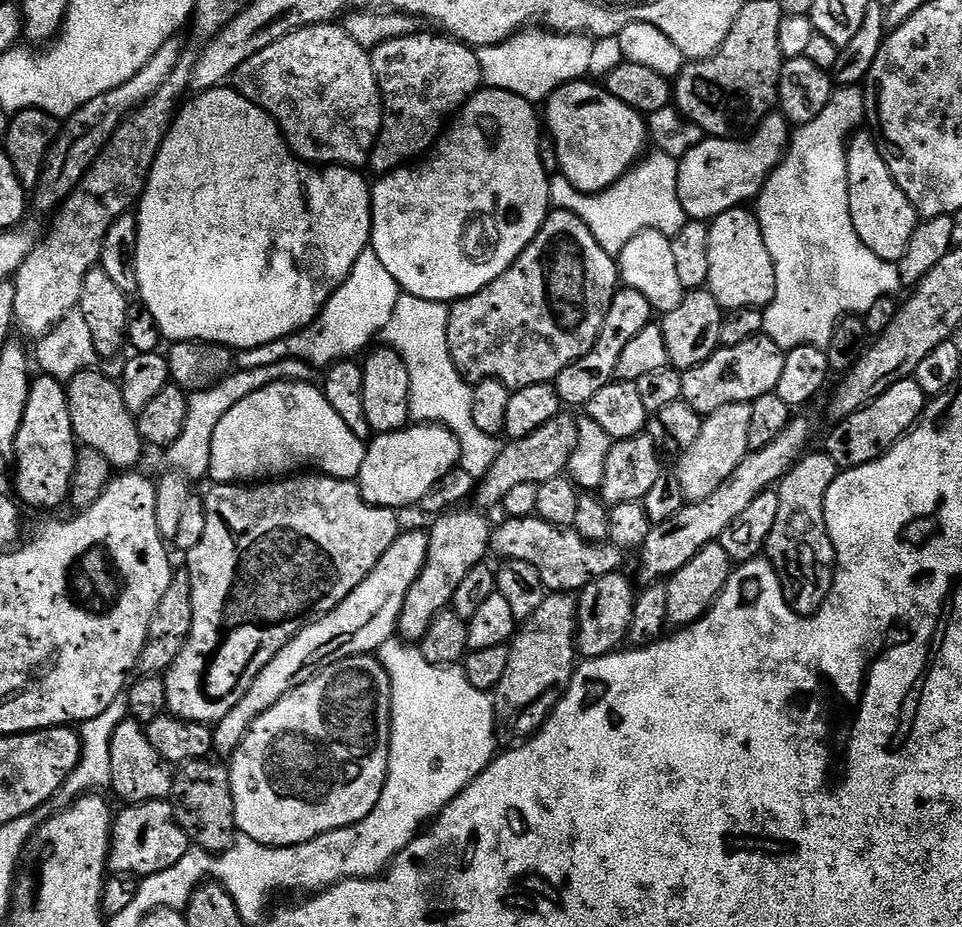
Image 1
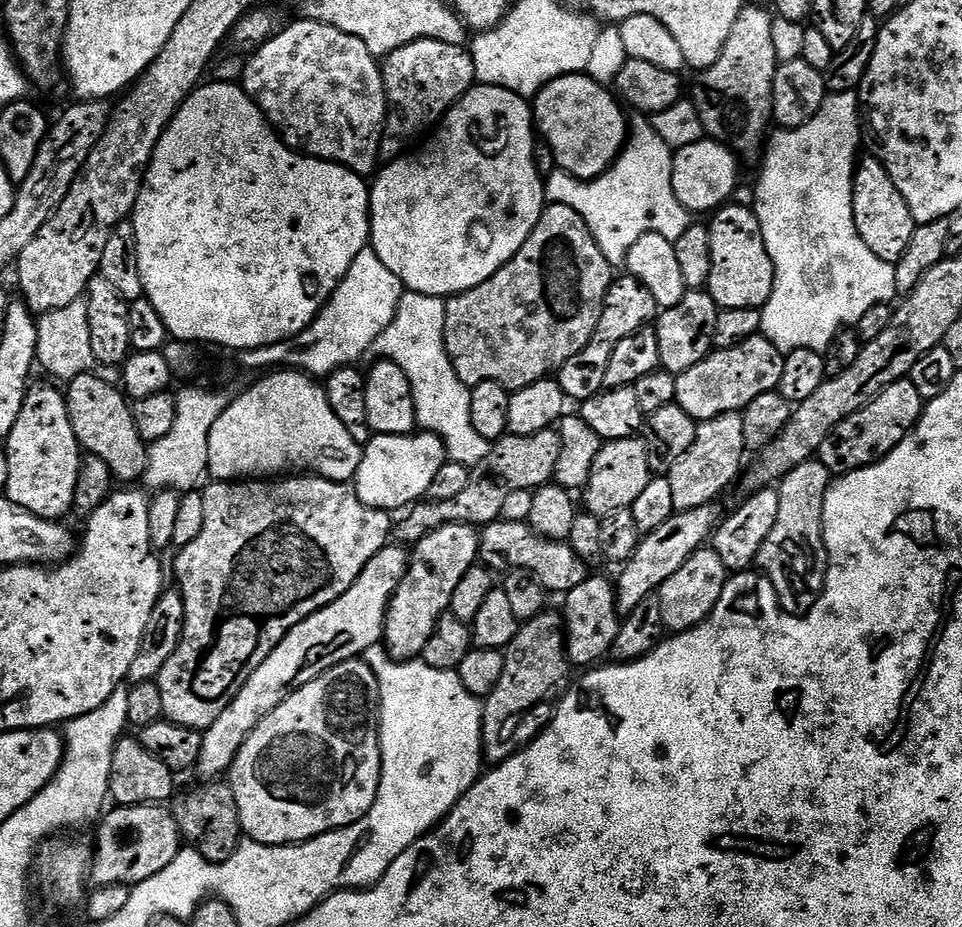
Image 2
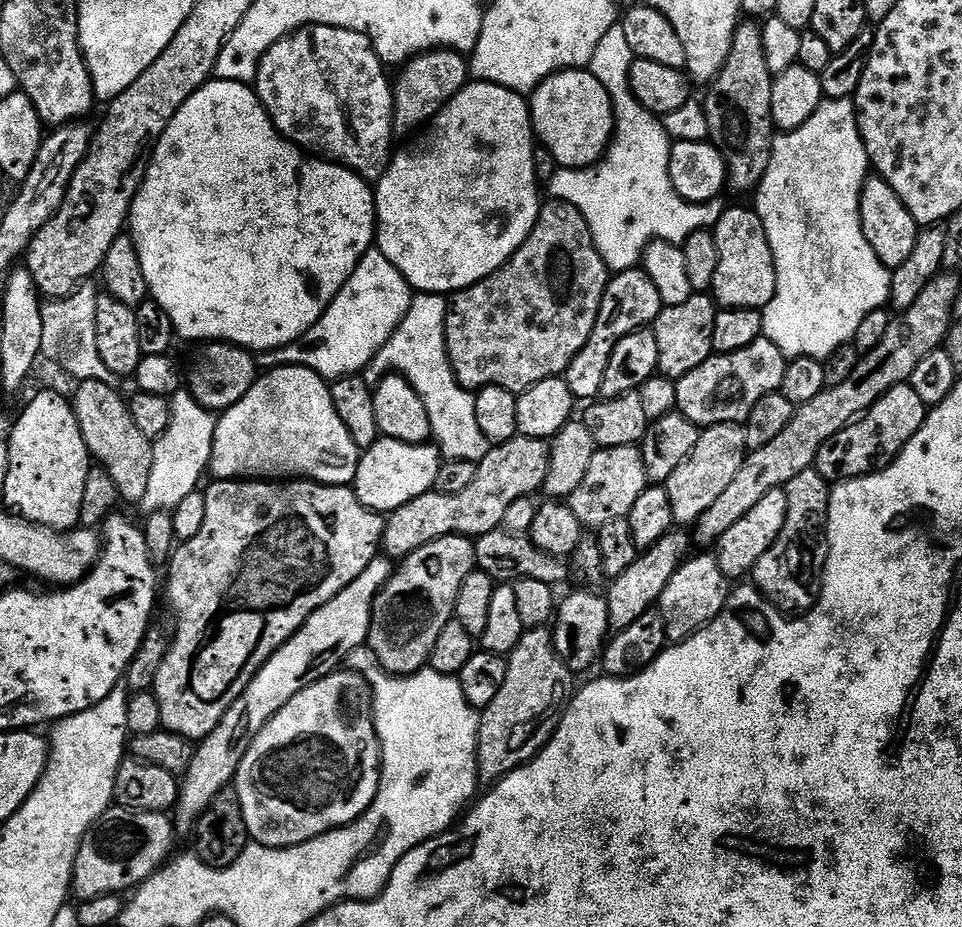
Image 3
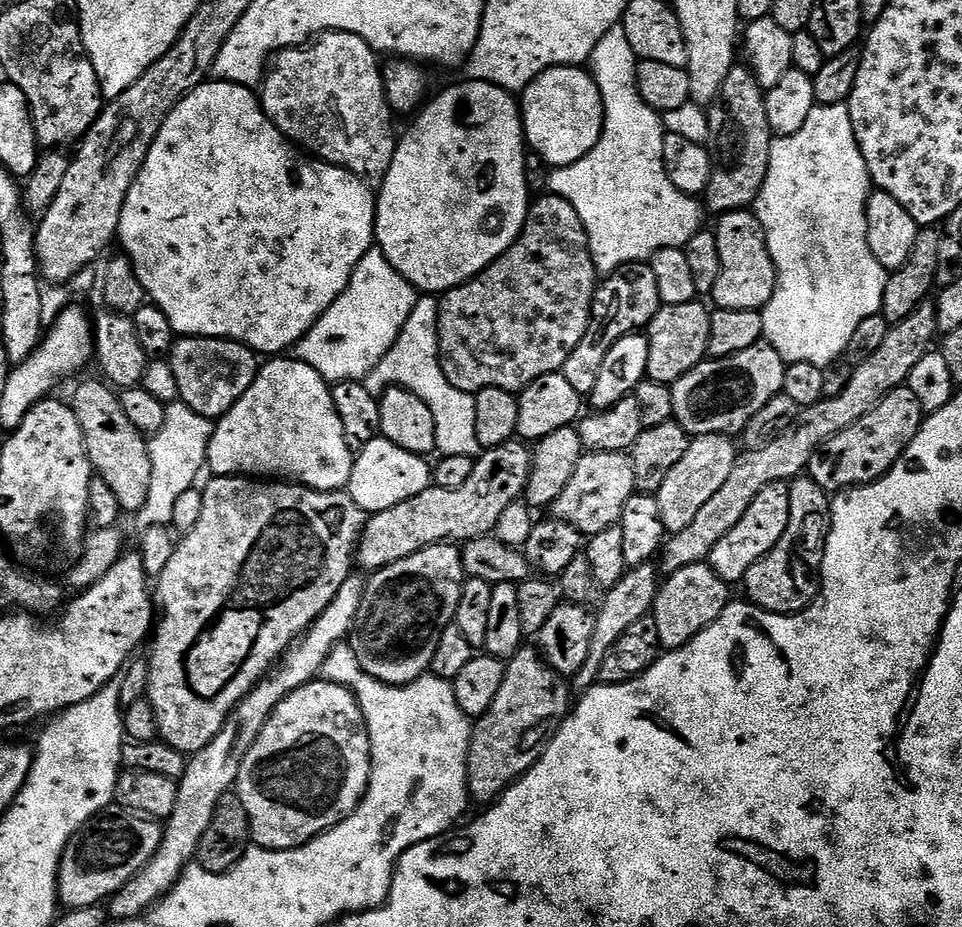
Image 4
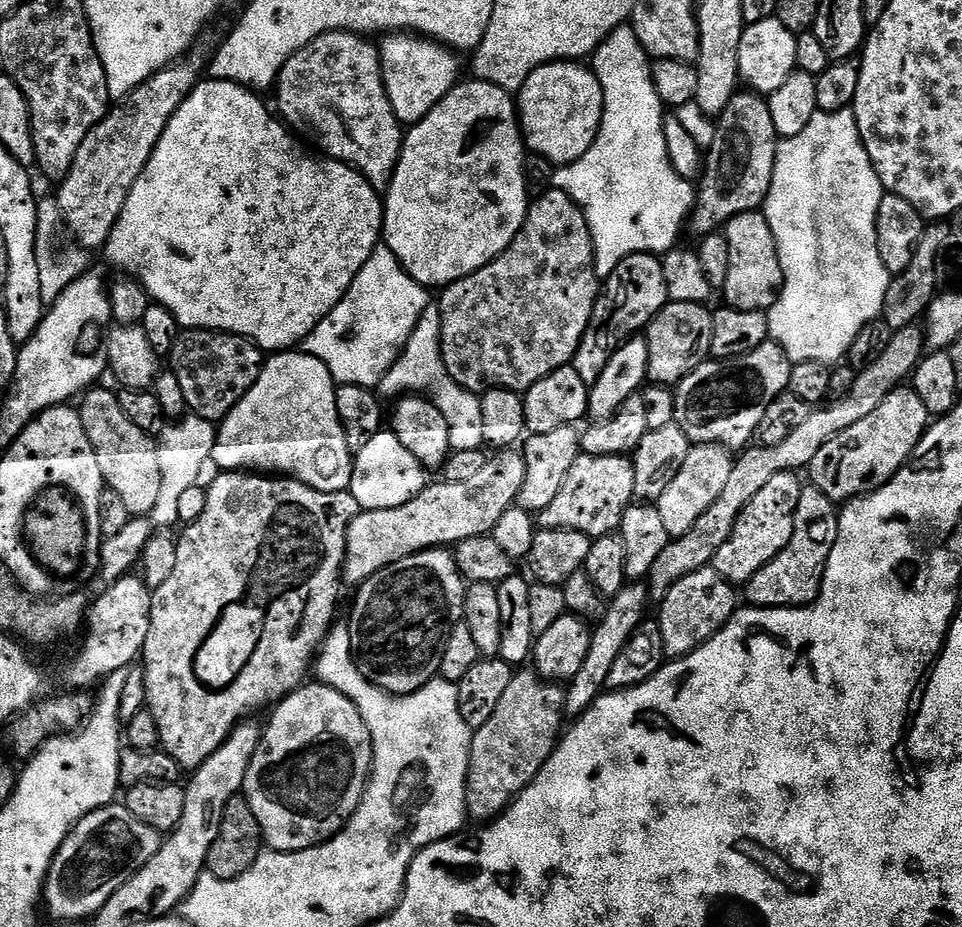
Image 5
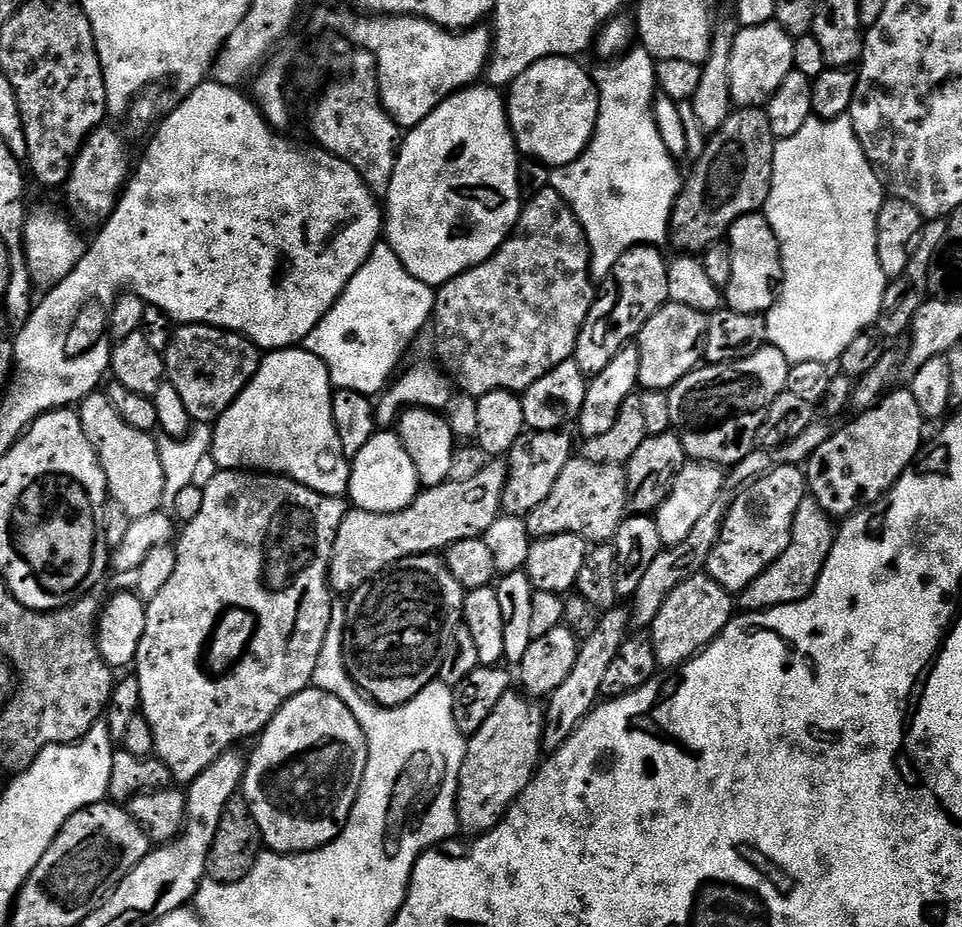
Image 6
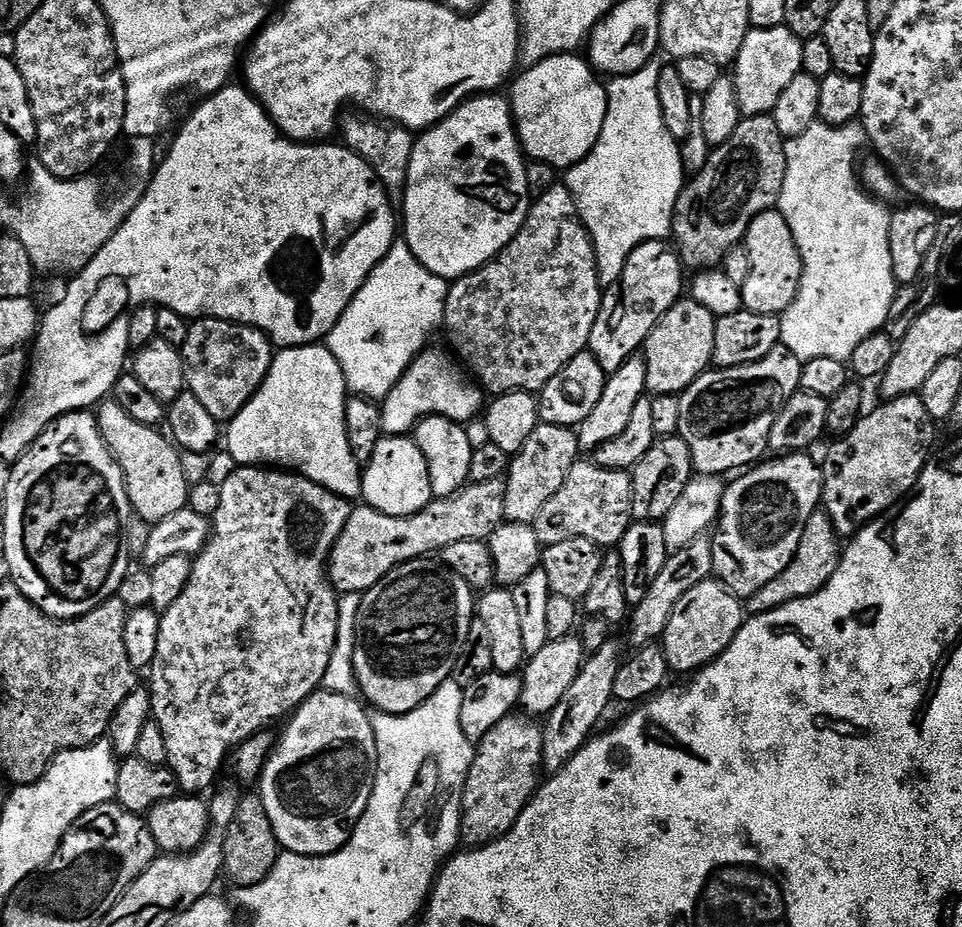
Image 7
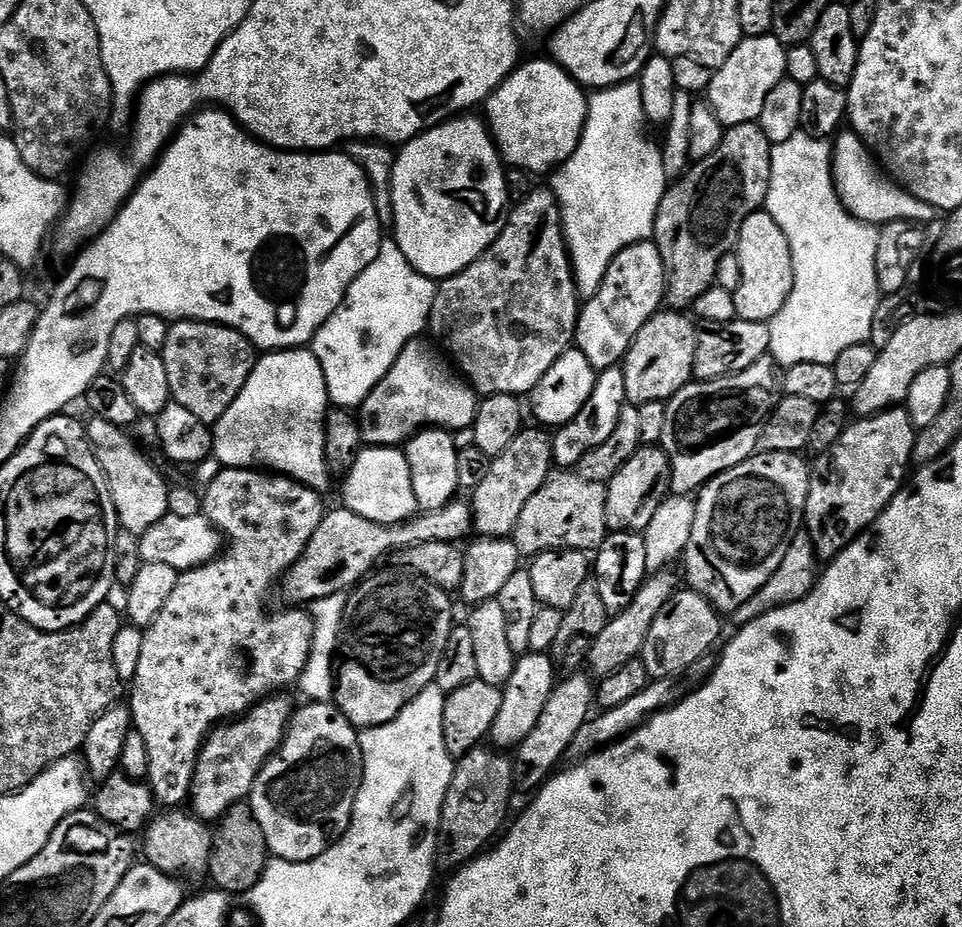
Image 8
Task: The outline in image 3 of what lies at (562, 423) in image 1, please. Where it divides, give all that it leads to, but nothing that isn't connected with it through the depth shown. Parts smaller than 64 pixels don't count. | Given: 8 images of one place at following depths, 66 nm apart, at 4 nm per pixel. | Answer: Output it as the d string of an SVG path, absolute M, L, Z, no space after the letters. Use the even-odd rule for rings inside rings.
M516 435L504 444L489 447L486 458L476 465L474 480L461 493L431 490L387 517L382 552L388 558L403 558L422 546L447 536L475 538L490 534L503 525L506 510L518 498L532 496L544 487L546 470L550 470L549 441Z

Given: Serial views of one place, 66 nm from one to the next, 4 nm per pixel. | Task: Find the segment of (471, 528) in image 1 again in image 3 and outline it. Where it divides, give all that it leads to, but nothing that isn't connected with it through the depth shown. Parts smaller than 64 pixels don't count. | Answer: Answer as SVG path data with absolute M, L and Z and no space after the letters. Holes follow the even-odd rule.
M467 536L438 538L399 561L386 586L376 596L372 607L372 625L368 631L367 647L372 649L385 672L391 672L394 676L412 676L428 664L430 654L438 643L438 637L442 635L442 629L456 615L458 590L475 568L476 546Z

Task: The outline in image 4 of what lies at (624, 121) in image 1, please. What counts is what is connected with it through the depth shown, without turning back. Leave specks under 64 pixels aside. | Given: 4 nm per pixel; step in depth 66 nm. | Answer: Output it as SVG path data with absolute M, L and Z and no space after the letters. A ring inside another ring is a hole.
M580 66L551 68L524 87L519 97L524 139L552 168L565 168L590 154L604 132L604 103L591 71Z

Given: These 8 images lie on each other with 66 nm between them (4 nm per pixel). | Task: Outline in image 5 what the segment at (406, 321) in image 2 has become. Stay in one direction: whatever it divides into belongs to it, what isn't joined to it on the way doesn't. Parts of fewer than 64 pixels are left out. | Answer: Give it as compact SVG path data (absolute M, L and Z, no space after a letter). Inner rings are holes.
M436 302L428 303L426 310L418 318L418 326L414 326L406 346L400 352L399 358L394 362L390 371L380 379L378 385L378 392L381 397L400 398L409 390L423 390L430 397L432 403L438 406L438 410L442 414L442 418L446 418L446 426L450 430L452 452L478 451L485 447L484 435L482 434L480 396L458 386L458 382L454 382L454 378L450 378L444 365L442 318L440 317L439 303Z

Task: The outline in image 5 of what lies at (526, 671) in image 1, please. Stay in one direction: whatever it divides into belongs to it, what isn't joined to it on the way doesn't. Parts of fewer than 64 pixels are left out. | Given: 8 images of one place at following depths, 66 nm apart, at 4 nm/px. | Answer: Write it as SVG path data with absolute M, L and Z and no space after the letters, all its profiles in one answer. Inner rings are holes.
M529 670L529 672L517 671L513 675L509 688L502 694L502 702L498 702L498 710L494 710L494 714L490 714L490 718L482 725L482 727L475 729L472 733L472 749L468 755L468 781L466 782L466 806L468 807L468 816L471 819L480 821L476 822L491 822L520 795L527 784L529 784L536 775L542 770L542 766L545 762L552 757L552 751L556 749L558 741L562 736L562 727L560 723L566 720L566 713L564 711L564 702L566 699L566 692L563 687L557 686L555 683L549 682L535 670Z

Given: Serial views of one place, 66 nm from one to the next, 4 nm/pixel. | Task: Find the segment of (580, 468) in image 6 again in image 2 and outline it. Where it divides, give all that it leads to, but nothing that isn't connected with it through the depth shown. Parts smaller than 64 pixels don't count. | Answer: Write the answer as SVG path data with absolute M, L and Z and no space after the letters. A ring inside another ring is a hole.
M635 435L601 443L600 453L594 460L594 470L590 472L588 485L582 489L585 504L583 507L599 518L618 514L618 510L629 510L634 502L638 502L642 490L646 490L652 479L654 473L650 466L647 439Z

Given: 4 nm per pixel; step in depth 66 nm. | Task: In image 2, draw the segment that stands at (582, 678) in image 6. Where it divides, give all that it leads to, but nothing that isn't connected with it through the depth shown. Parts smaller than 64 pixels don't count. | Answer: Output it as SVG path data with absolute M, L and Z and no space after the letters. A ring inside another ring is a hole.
M713 502L694 510L676 511L670 518L666 518L666 522L662 522L662 526L658 526L658 530L650 530L641 535L638 550L634 550L634 554L619 569L620 577L615 577L614 580L616 607L621 613L632 612L642 602L653 599L666 578L671 578L677 570L682 570L690 557L711 541L722 519L720 506Z

